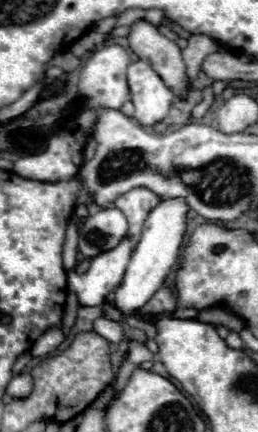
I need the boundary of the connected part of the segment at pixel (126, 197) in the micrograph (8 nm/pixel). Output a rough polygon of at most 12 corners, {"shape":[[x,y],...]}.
{"shape":[[133,188],[115,200],[139,240],[141,226],[159,196]]}

